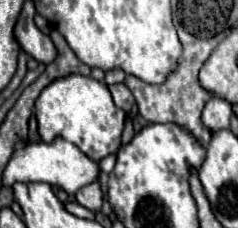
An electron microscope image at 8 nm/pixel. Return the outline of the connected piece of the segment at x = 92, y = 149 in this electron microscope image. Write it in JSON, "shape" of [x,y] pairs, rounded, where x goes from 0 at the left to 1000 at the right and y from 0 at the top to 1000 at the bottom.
{"shape":[[[345,325],[269,333],[261,351],[202,368],[151,439],[143,509],[176,614],[227,614],[227,596],[261,596],[269,614],[345,649],[345,667],[361,667],[361,684],[387,702],[429,702],[504,649],[504,588],[529,526],[529,500],[479,456],[454,377],[387,333]]]}

